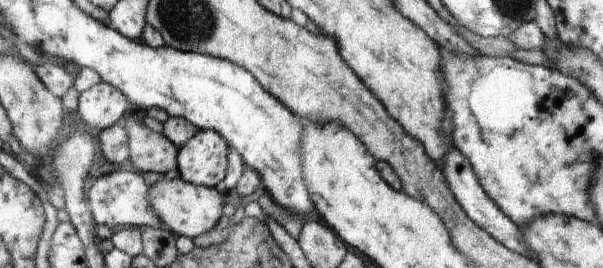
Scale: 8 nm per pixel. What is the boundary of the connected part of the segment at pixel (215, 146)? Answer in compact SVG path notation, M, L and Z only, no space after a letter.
M198 130L178 149L179 177L186 182L219 188L228 166L228 143L213 130Z

